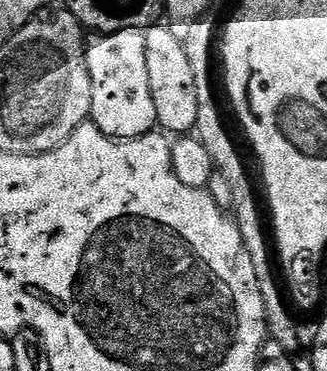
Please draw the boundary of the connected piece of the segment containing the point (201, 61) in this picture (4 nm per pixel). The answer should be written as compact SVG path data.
M200 20L195 23L190 31L191 39L186 39L189 64L193 64L193 76L197 80L197 124L194 133L201 144L205 144L205 152L213 160L216 171L225 176L226 183L233 192L233 221L238 226L245 248L249 252L249 260L253 260L253 272L257 272L257 288L261 288L261 300L265 300L265 316L267 317L267 332L270 341L276 342L281 348L287 346L287 350L295 350L295 337L301 334L300 327L295 326L287 306L283 303L283 294L275 283L275 274L271 271L271 254L267 251L269 238L263 235L263 222L259 219L259 206L255 203L255 194L251 191L251 182L247 179L247 170L243 167L243 158L235 147L233 139L227 135L227 126L219 115L219 106L215 103L215 94L211 91L211 37L215 30L207 23Z

